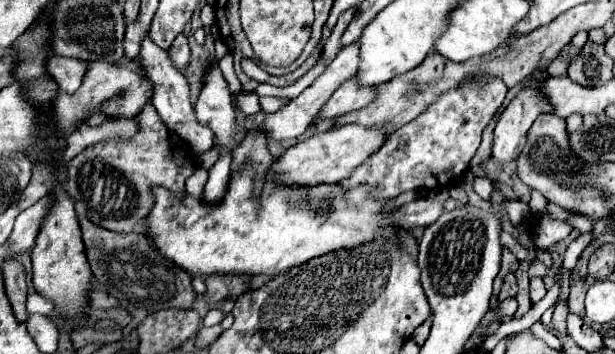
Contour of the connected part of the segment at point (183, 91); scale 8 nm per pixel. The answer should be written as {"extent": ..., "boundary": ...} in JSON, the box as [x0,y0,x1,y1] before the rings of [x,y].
{"extent":[140,36,214,152],"boundary":[[[146,36],[144,42],[142,42],[142,48],[140,48],[140,60],[142,60],[142,64],[144,64],[150,80],[154,80],[154,98],[152,98],[152,104],[158,110],[162,122],[172,132],[176,132],[182,140],[186,140],[196,152],[206,152],[208,148],[212,148],[212,144],[214,144],[212,130],[208,130],[206,126],[198,124],[194,106],[190,102],[190,86],[188,86],[186,78],[180,72],[176,72],[176,68],[168,60],[168,54],[162,48],[156,48],[156,44],[152,44],[152,40],[148,40],[148,36]]]}

